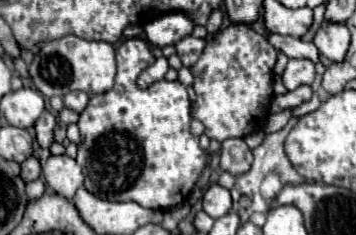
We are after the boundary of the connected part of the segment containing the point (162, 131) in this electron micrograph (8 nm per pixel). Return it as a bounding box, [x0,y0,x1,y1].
[78,37,206,209]

